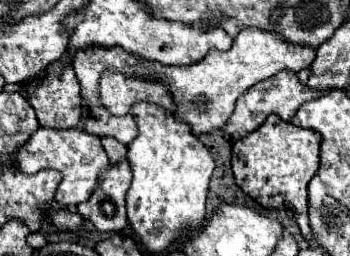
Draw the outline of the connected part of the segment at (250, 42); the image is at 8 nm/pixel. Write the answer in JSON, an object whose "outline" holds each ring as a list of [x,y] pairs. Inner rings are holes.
{"outline":[[[246,27],[238,33],[238,39],[234,41],[232,49],[228,51],[210,51],[202,63],[196,65],[182,65],[182,67],[164,67],[164,79],[168,89],[172,91],[178,113],[176,119],[186,121],[192,127],[192,133],[202,135],[210,133],[214,129],[222,129],[224,121],[232,115],[236,99],[250,89],[252,85],[276,75],[278,71],[294,71],[308,69],[316,57],[316,49],[308,45],[294,45],[286,39],[282,39],[276,33],[268,33],[262,29]],[[198,99],[214,99],[208,103],[208,109],[202,111],[196,107]]]}

